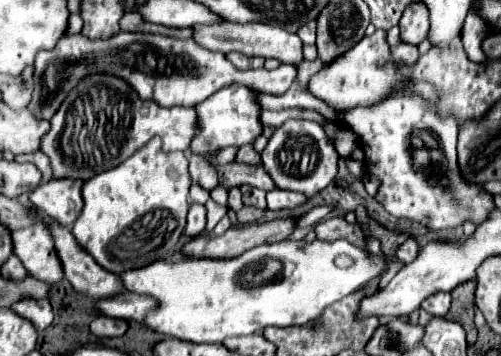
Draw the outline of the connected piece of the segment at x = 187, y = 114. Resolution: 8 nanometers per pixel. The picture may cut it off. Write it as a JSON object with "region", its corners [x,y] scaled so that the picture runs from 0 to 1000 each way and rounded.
{"region":[[[196,208],[192,219],[172,219],[168,230],[160,230],[160,242],[152,242],[152,253],[144,253],[144,264],[136,264],[120,309],[104,326],[100,365],[88,376],[80,416],[100,444],[104,500],[180,506],[192,489],[232,472],[240,455],[259,444],[275,416],[283,416],[307,382],[323,388],[323,416],[331,427],[351,427],[351,421],[367,427],[375,421],[387,376],[391,376],[391,309],[387,303],[371,303],[371,298],[323,303],[319,292],[303,281],[283,287],[279,270],[240,219]]]}

